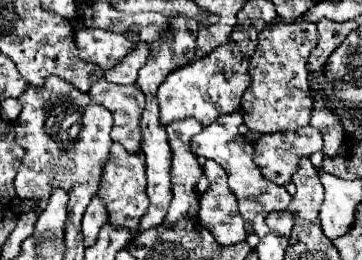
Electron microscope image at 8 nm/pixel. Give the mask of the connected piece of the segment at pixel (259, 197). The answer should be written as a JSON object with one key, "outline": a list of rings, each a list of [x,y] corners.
{"outline":[[[241,111],[221,115],[219,119],[215,119],[211,125],[203,127],[201,133],[197,133],[191,139],[191,149],[195,155],[203,155],[205,159],[213,159],[215,163],[219,163],[225,169],[225,173],[229,173],[229,191],[233,191],[233,195],[237,197],[239,213],[245,221],[251,221],[263,209],[269,213],[287,209],[291,195],[285,191],[285,187],[263,179],[263,175],[259,173],[259,169],[253,163],[253,145],[245,143],[245,137],[237,131],[237,127],[241,123],[243,123]]]}

